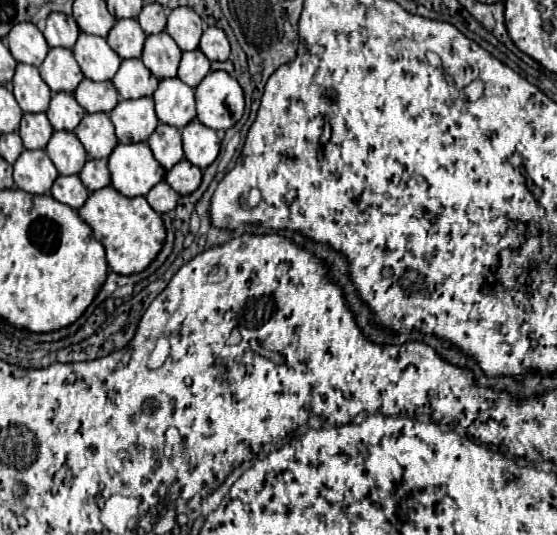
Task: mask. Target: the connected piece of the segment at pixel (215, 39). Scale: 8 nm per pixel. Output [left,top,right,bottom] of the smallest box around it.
[200,26,230,62]

